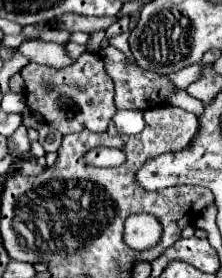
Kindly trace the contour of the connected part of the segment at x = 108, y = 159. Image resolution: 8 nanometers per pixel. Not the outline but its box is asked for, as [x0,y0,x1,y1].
[86,147,126,167]

